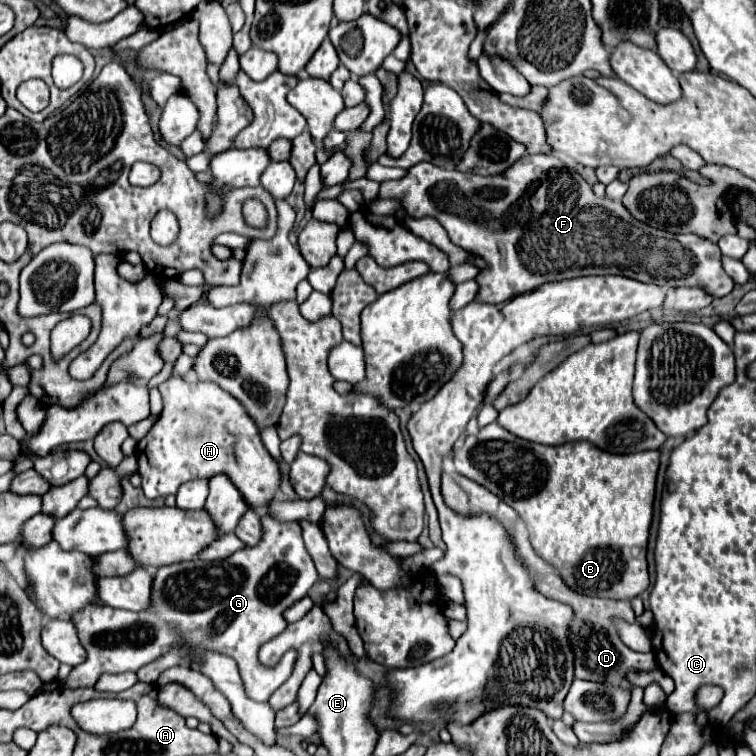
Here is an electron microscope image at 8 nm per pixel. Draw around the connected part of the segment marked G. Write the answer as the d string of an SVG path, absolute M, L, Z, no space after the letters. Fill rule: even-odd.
M262 515L262 527L264 527L264 539L260 545L246 547L228 559L222 559L222 561L192 559L192 561L160 567L154 577L152 605L148 611L130 613L130 611L118 611L106 605L86 607L86 611L82 611L82 615L78 615L78 619L72 619L72 621L78 629L80 643L88 651L88 659L82 665L76 665L68 675L68 679L60 682L60 685L70 689L94 687L94 683L98 681L98 675L102 673L138 671L140 667L164 655L174 643L188 641L196 647L208 647L212 651L230 655L238 663L246 695L254 701L268 701L270 695L290 677L292 665L296 661L296 653L294 651L284 653L284 657L274 667L264 667L258 659L258 649L286 629L286 619L282 613L292 603L306 597L306 589L310 589L317 582L318 573L304 547L302 527L298 521L286 523L286 521L274 519L272 515Z

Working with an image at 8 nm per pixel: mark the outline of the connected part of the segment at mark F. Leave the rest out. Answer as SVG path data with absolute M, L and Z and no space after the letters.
M526 155L522 157L518 163L514 163L514 167L510 167L510 171L506 171L506 175L496 175L496 177L480 177L474 173L460 173L460 171L448 171L448 169L440 169L434 167L432 163L418 163L414 167L408 169L408 173L398 179L398 181L386 181L386 191L390 191L392 195L396 195L402 201L402 207L406 211L408 217L414 219L422 219L422 217L434 217L440 221L440 225L446 229L450 241L462 249L466 249L472 255L482 257L484 261L488 261L490 269L482 269L480 275L476 277L478 285L480 285L480 293L478 299L486 301L486 303L502 303L514 295L526 293L526 291L534 291L536 287L540 287L542 283L548 281L562 281L562 279L574 279L574 277L584 277L584 275L624 275L624 277L632 277L644 283L658 283L658 281L668 281L668 285L672 287L700 287L706 293L714 295L714 297L724 297L734 289L734 281L730 279L730 275L726 275L726 271L722 269L720 263L720 249L718 245L698 237L698 235L674 235L668 231L660 231L654 229L638 219L634 219L628 209L620 203L620 201L612 201L608 197L596 197L590 189L590 185L580 177L580 173L572 171L562 159L554 157L554 155Z

